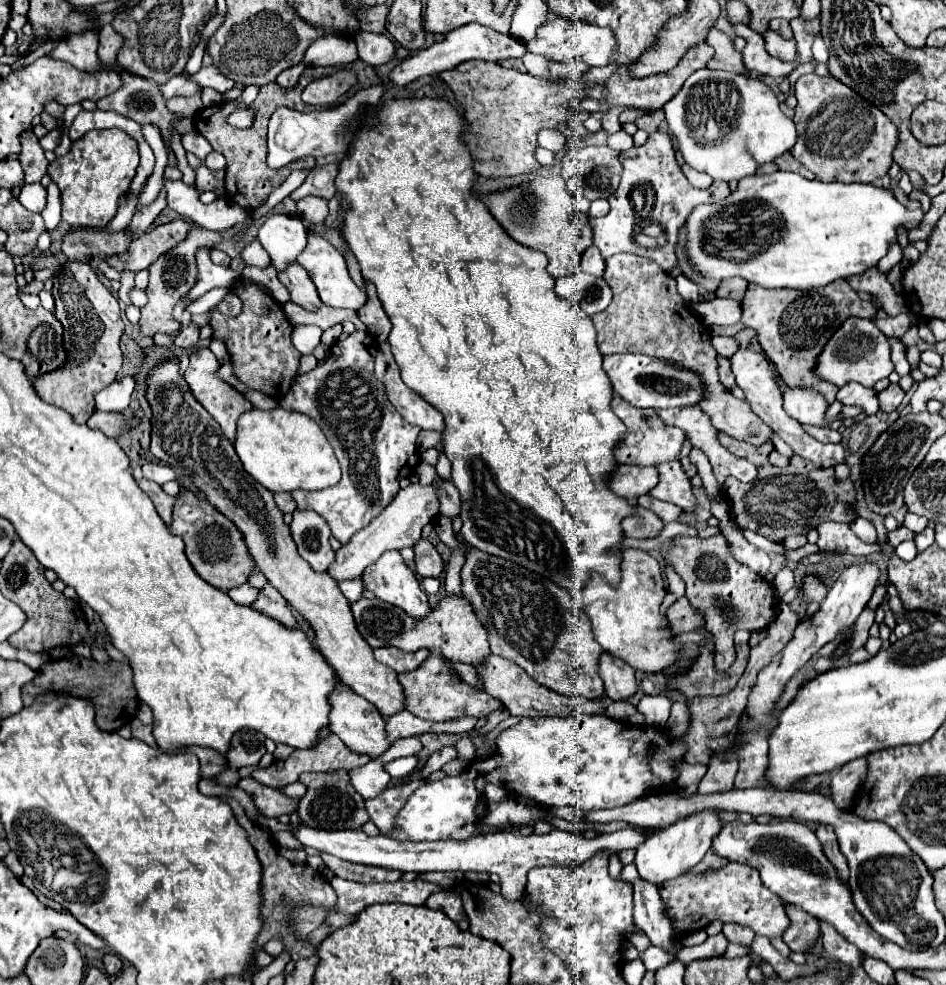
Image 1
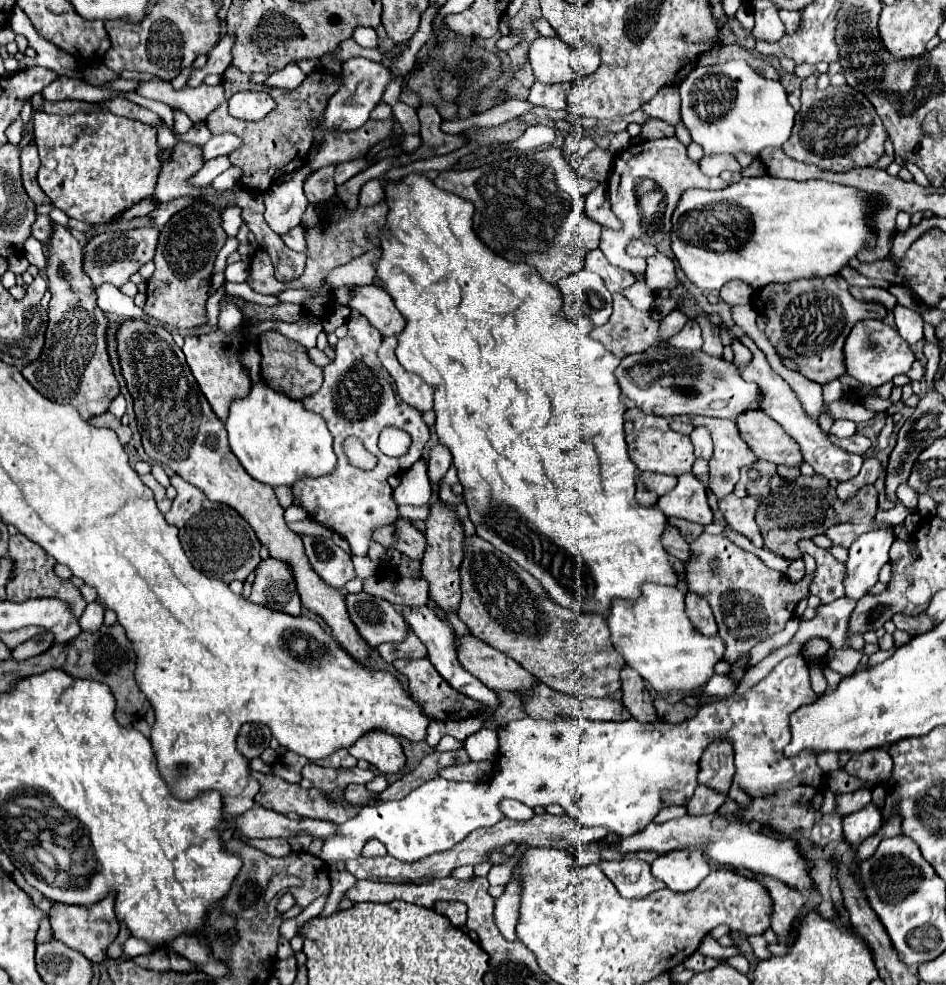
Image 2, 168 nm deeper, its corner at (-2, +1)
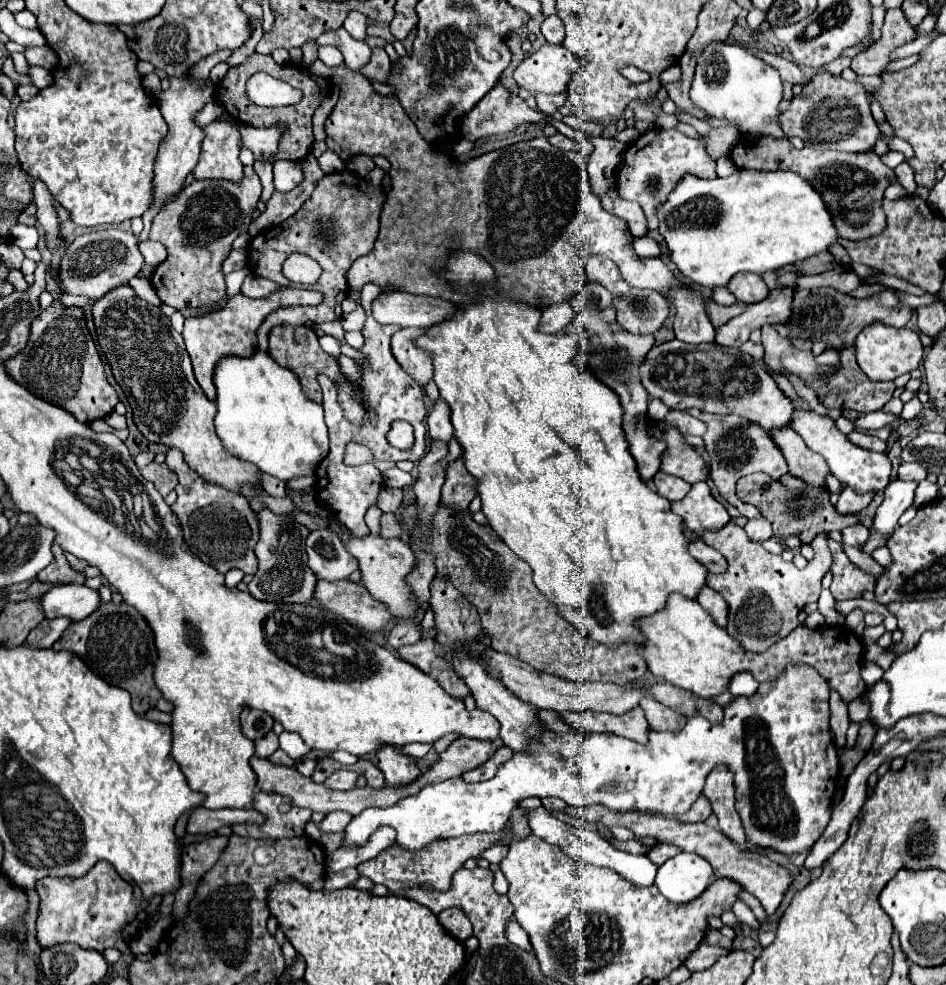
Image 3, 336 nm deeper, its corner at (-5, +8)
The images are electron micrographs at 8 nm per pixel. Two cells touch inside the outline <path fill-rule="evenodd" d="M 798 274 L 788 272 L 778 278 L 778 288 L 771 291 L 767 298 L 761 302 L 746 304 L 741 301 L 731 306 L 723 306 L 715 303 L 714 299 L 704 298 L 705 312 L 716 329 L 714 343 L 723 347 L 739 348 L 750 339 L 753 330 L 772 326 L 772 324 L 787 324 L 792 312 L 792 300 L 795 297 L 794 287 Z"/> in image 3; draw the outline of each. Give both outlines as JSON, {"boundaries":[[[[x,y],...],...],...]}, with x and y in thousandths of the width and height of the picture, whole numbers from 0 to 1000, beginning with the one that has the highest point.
{"boundaries":[[[[833,276],[822,282],[822,292],[815,295],[811,303],[801,308],[791,309],[783,320],[773,323],[770,328],[765,328],[757,334],[755,348],[764,352],[781,353],[793,344],[796,335],[816,331],[819,328],[832,329],[837,317],[837,305],[840,302],[839,291],[844,280],[839,276]]],[[[744,303],[745,317],[756,334],[759,334],[765,328],[770,328],[773,323],[783,320],[790,311],[791,309],[783,306],[779,306],[773,311],[764,311],[756,308],[755,304]]]]}

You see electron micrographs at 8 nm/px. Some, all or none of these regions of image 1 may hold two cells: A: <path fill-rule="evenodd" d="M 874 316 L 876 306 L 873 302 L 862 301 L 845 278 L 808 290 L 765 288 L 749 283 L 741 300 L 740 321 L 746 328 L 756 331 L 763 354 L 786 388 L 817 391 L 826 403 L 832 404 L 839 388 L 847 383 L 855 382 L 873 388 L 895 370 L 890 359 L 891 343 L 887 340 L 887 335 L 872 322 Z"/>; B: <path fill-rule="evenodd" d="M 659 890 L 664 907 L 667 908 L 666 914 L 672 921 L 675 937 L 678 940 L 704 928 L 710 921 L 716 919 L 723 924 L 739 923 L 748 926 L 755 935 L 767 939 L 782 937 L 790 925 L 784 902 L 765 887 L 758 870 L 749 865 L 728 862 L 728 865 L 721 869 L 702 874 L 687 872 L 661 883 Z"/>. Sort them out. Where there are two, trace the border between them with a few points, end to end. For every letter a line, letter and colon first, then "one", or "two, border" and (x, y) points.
A: two, border (870, 319), (850, 315), (832, 332), (815, 356), (812, 372), (838, 388)
B: one

